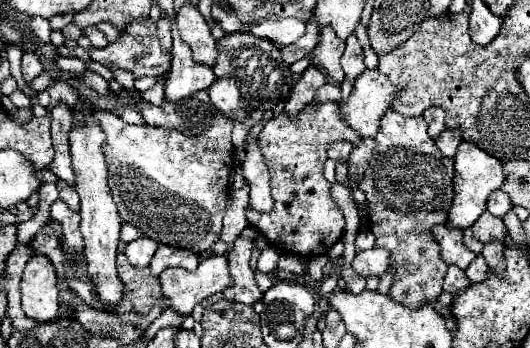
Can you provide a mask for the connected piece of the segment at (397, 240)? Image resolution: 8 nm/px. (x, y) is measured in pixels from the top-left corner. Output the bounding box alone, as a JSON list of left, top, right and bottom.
[348,111,454,309]

